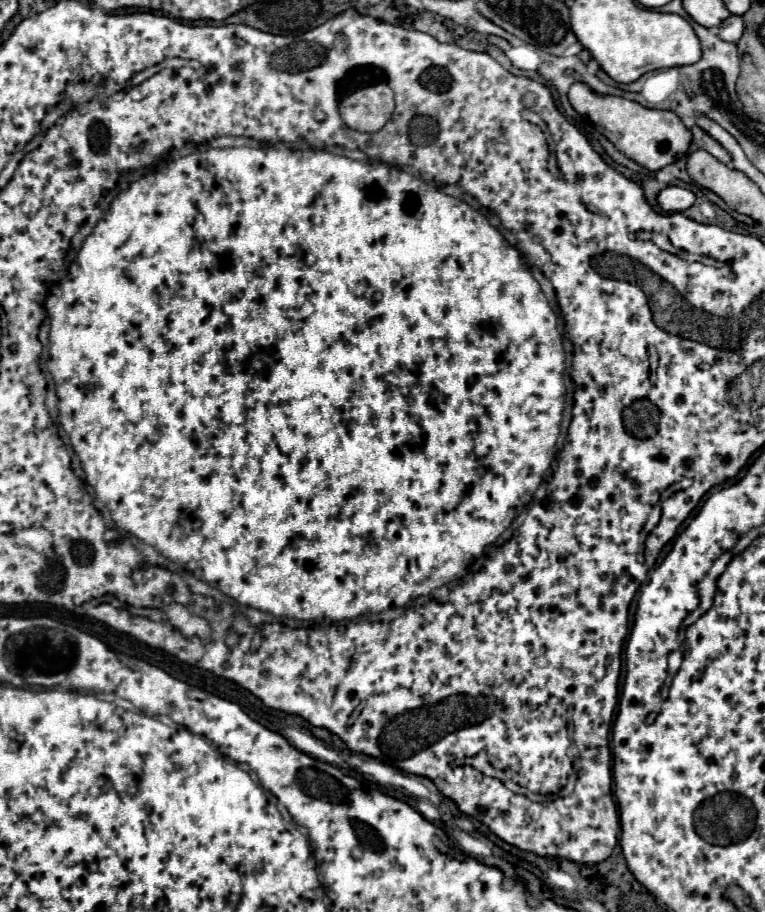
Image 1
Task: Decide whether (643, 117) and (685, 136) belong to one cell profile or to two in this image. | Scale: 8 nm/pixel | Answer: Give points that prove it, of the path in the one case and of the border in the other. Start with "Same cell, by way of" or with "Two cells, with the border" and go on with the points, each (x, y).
Same cell, by way of (662, 128)

